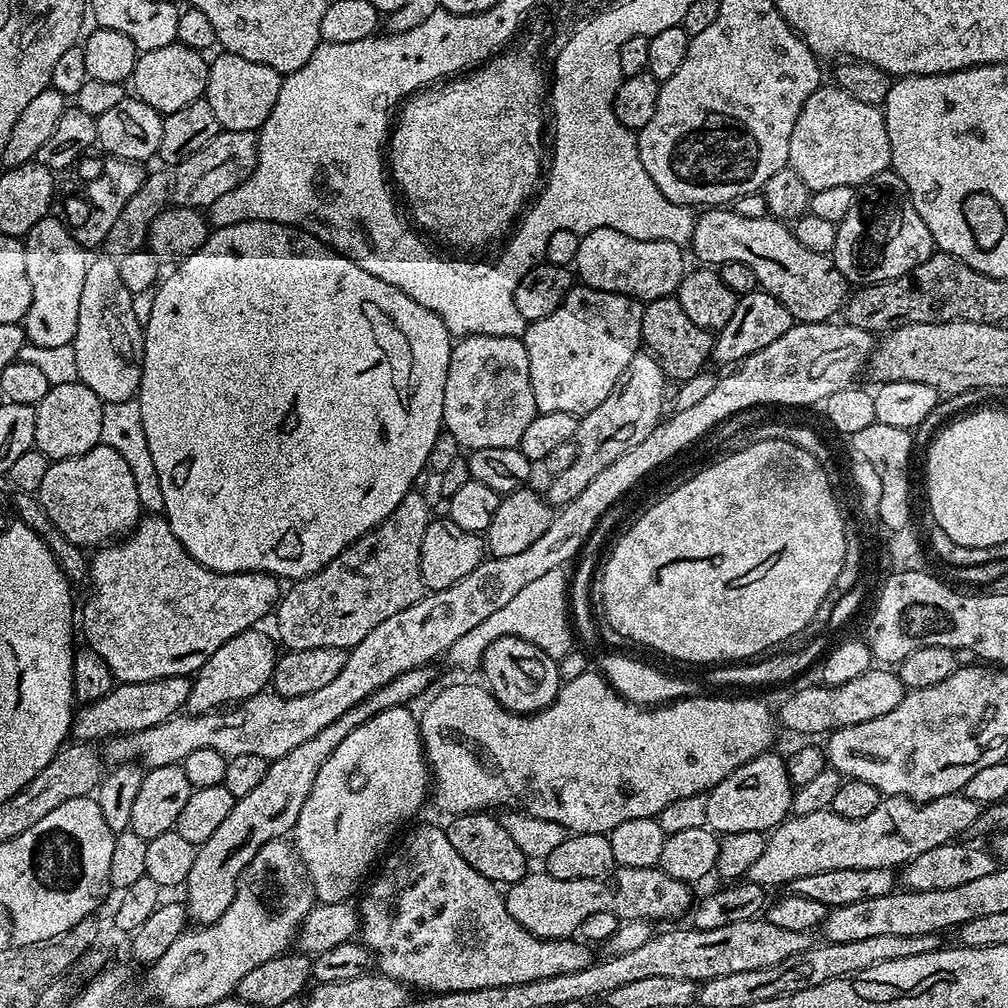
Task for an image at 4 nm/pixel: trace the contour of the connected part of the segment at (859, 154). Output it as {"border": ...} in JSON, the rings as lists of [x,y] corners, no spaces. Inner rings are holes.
{"border":[[[827,86],[818,87],[814,90],[814,94],[810,94],[810,98],[806,98],[806,102],[798,114],[798,122],[794,122],[794,134],[790,134],[790,154],[788,155],[787,167],[792,168],[794,174],[798,174],[798,178],[802,178],[802,182],[806,182],[809,193],[826,190],[830,186],[850,186],[857,189],[860,185],[873,180],[878,174],[889,171],[891,162],[892,147],[890,146],[890,134],[886,130],[883,111],[877,105],[858,102],[858,98],[854,98],[851,94],[846,94],[846,90],[835,86],[829,86],[829,88]]]}

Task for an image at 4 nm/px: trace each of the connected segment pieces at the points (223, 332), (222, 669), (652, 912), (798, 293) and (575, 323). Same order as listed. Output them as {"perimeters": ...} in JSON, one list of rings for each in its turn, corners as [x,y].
{"perimeters":[[[[265,220],[216,228],[197,252],[179,261],[173,268],[176,269],[169,276],[167,273],[151,293],[153,296],[152,305],[148,308],[148,320],[146,316],[142,324],[144,369],[138,393],[147,445],[150,448],[151,457],[154,458],[154,467],[158,472],[162,495],[165,498],[163,517],[168,521],[170,530],[174,530],[174,538],[182,542],[184,549],[202,566],[215,572],[269,572],[271,576],[283,578],[285,581],[288,579],[288,582],[303,580],[305,576],[313,576],[315,572],[322,570],[322,566],[326,566],[334,557],[342,554],[342,550],[349,548],[358,537],[366,535],[371,528],[379,526],[394,510],[394,506],[398,506],[398,502],[402,502],[402,498],[406,498],[406,494],[413,491],[415,484],[412,483],[419,478],[420,471],[427,466],[428,459],[431,458],[432,451],[436,448],[436,439],[439,438],[440,432],[442,436],[444,428],[442,394],[446,390],[446,374],[450,366],[454,337],[436,314],[418,306],[412,298],[402,294],[402,290],[390,286],[390,282],[382,282],[382,278],[374,278],[374,274],[366,274],[362,266],[350,262],[350,258],[327,248],[321,240],[314,238],[309,232],[303,232],[301,228],[288,228],[284,224],[275,224]]],[[[249,630],[222,642],[204,665],[191,677],[192,689],[188,695],[187,711],[192,714],[215,712],[225,706],[259,696],[269,687],[278,659],[277,645],[261,630]]],[[[617,866],[603,880],[599,880],[598,878],[570,878],[567,880],[566,878],[554,878],[549,872],[543,870],[537,870],[537,872],[536,870],[532,870],[529,871],[528,875],[523,876],[517,884],[513,884],[507,889],[504,901],[506,902],[506,910],[510,910],[510,918],[514,918],[514,922],[518,922],[523,928],[530,930],[530,934],[534,934],[539,940],[566,940],[575,937],[579,933],[582,922],[586,922],[586,918],[590,918],[590,914],[602,914],[603,912],[614,914],[621,922],[625,920],[646,920],[649,922],[657,922],[656,920],[672,920],[668,922],[679,921],[676,919],[679,916],[687,917],[694,904],[694,896],[692,900],[692,896],[688,892],[691,892],[689,885],[683,884],[681,880],[670,878],[670,874],[666,874],[658,866],[654,868],[621,868]]],[[[712,206],[695,217],[690,252],[704,266],[719,266],[726,262],[746,262],[754,270],[756,283],[768,292],[786,310],[790,310],[793,321],[802,324],[823,324],[843,309],[849,295],[850,284],[837,270],[831,255],[806,250],[798,242],[795,231],[787,223],[767,214],[743,216],[731,212],[728,206]]],[[[573,286],[552,314],[529,323],[524,329],[526,354],[530,354],[530,382],[534,386],[537,413],[561,412],[577,418],[586,415],[594,406],[602,406],[610,398],[616,379],[630,366],[630,358],[641,351],[642,314],[644,304],[631,296],[614,294],[597,288]]]]}

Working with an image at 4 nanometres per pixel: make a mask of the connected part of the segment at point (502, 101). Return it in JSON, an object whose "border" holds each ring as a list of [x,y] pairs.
{"border":[[[512,52],[512,56],[504,56],[504,60],[496,60],[492,68],[487,68],[484,63],[481,63],[476,66],[476,76],[460,74],[455,78],[448,78],[443,82],[425,86],[407,97],[399,105],[398,115],[390,128],[390,139],[386,144],[386,164],[390,169],[391,179],[394,184],[394,179],[396,179],[396,184],[400,187],[400,192],[404,195],[404,200],[408,203],[413,218],[426,231],[433,232],[438,239],[445,240],[452,248],[480,248],[483,244],[498,239],[500,235],[503,237],[517,223],[522,209],[529,203],[530,197],[537,191],[542,180],[542,172],[540,176],[540,131],[544,128],[544,116],[540,113],[540,107],[543,104],[545,107],[546,97],[540,92],[540,76],[536,76],[536,64],[532,64],[532,56],[528,56],[528,52]]]}

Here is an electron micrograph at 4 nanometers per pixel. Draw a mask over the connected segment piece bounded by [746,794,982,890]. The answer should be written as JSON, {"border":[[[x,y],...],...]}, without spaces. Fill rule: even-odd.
{"border":[[[963,794],[933,800],[911,800],[905,796],[884,796],[878,807],[866,818],[842,818],[831,810],[789,815],[770,833],[766,850],[750,866],[746,880],[772,890],[779,884],[791,886],[806,874],[822,874],[822,870],[899,869],[908,861],[934,850],[934,846],[953,843],[964,831],[975,829],[982,805]]]}

